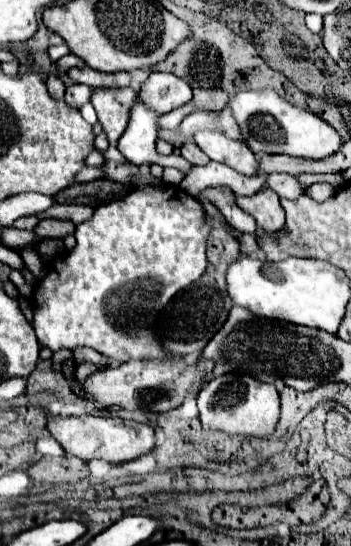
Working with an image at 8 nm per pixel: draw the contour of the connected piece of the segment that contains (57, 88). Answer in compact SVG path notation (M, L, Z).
M50 74L50 76L48 76L48 80L46 80L46 84L48 84L48 90L50 90L50 94L52 94L54 98L64 97L64 90L66 90L66 86L64 86L64 82L62 82L58 76Z

